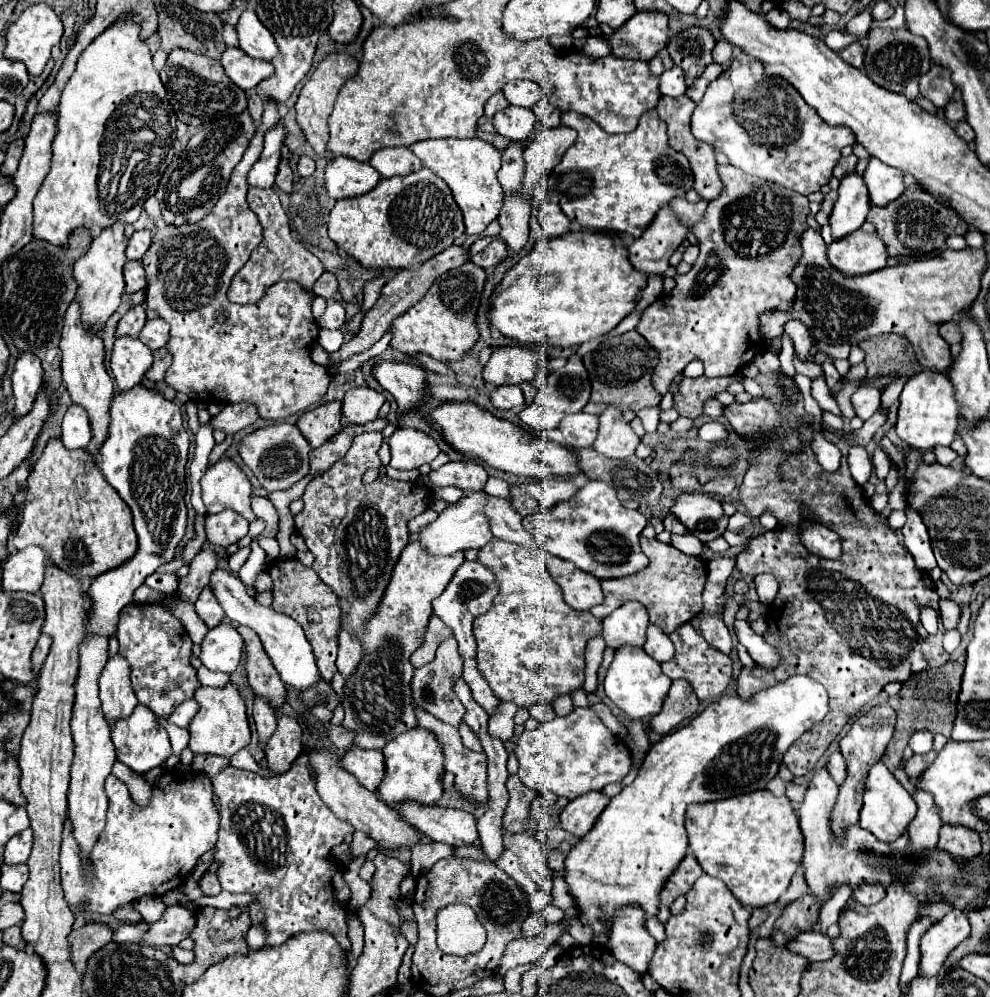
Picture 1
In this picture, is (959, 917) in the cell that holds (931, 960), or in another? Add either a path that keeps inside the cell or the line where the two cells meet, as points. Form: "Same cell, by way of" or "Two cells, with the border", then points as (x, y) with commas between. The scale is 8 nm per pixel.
Same cell, by way of (957, 924)

